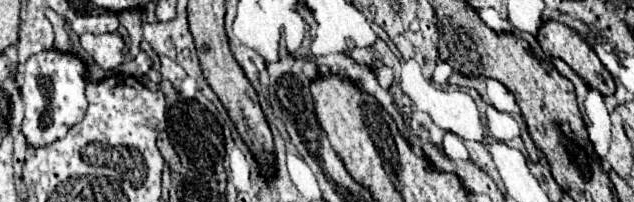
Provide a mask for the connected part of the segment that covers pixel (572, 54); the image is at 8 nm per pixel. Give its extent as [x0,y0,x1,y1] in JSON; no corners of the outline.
[537,20,615,96]

